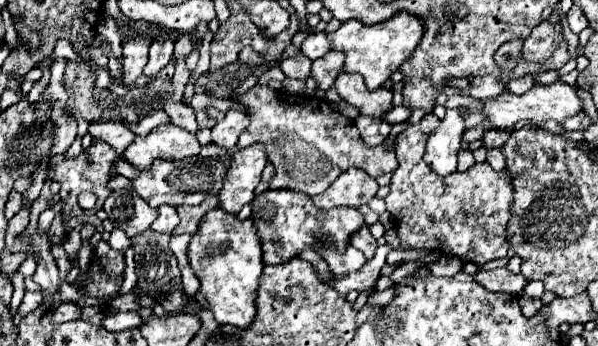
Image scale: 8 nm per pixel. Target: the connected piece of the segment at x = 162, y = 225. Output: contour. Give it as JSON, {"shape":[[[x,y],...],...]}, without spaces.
{"shape":[[[162,205],[158,207],[160,215],[158,219],[150,225],[152,231],[160,231],[160,233],[172,233],[174,227],[180,223],[180,217],[176,213],[176,207],[170,207],[170,205]]]}

